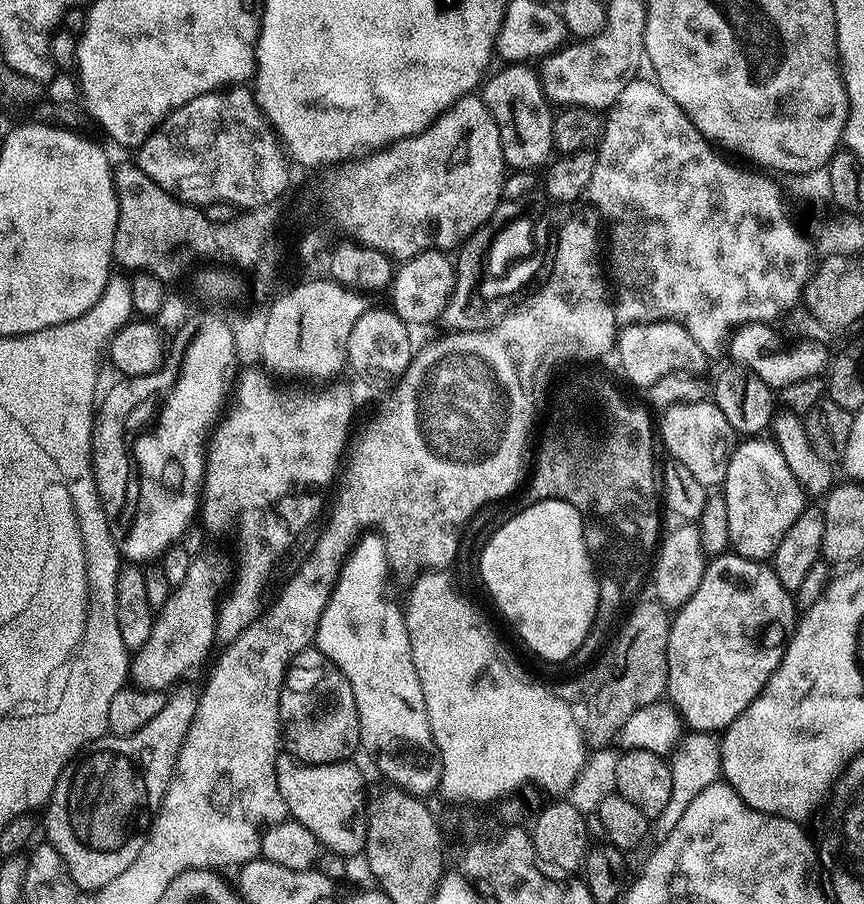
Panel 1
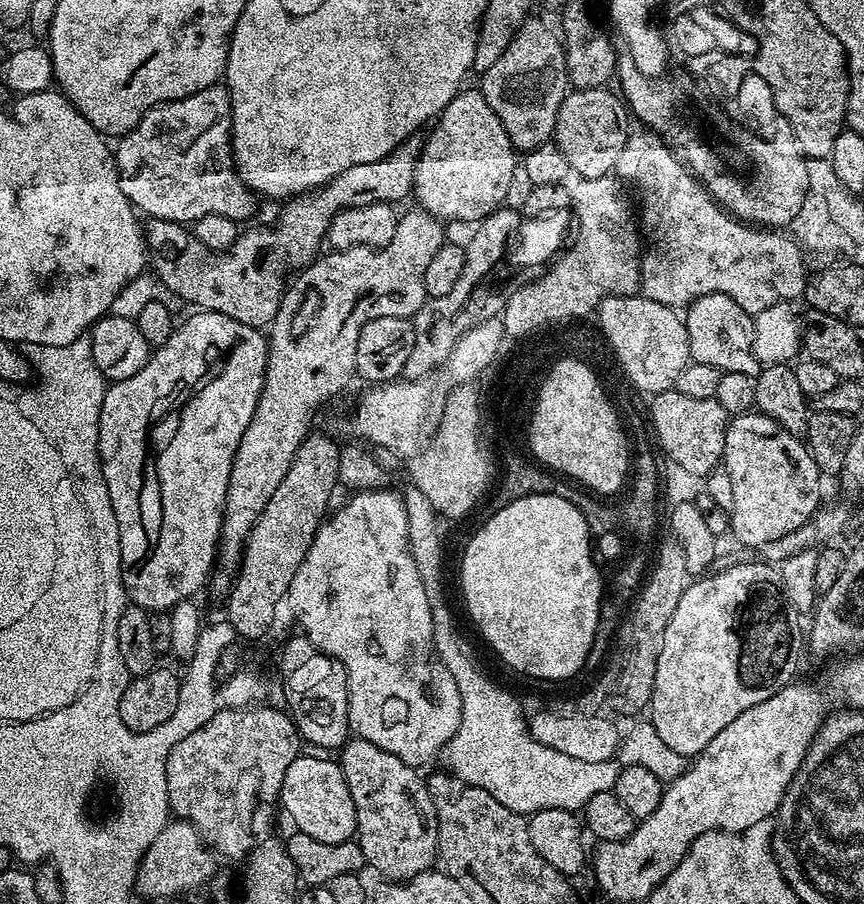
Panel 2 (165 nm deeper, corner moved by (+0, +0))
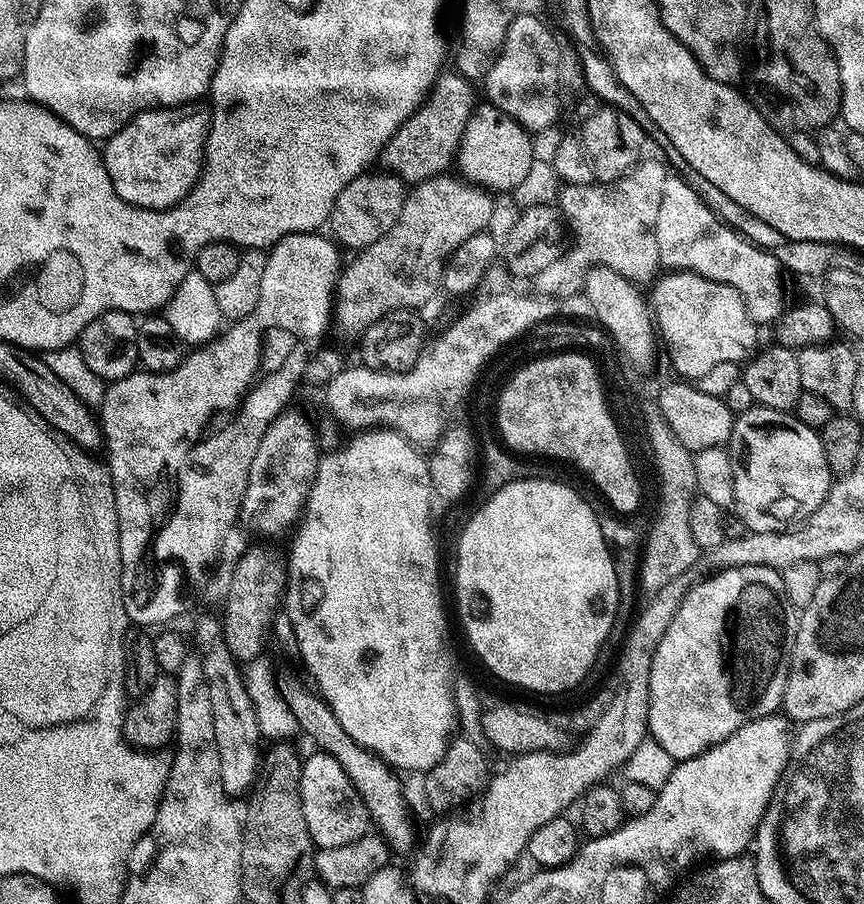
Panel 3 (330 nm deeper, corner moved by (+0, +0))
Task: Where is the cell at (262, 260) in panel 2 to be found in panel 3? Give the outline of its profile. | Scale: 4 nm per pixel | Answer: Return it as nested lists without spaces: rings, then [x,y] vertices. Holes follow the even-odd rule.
[[[455,70],[447,72],[445,71],[436,77],[436,81],[433,82],[432,88],[428,91],[428,97],[424,99],[419,110],[392,135],[390,142],[384,145],[382,153],[383,167],[393,175],[400,177],[405,185],[415,186],[421,184],[424,180],[447,173],[451,169],[448,167],[454,164],[457,159],[466,126],[478,107],[476,92],[472,89],[475,88],[473,81],[466,79],[465,76],[460,75]]]

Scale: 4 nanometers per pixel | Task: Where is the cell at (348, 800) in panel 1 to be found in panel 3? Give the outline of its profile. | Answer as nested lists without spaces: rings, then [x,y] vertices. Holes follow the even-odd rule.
[[[316,750],[313,756],[302,763],[302,814],[306,814],[306,830],[310,830],[310,838],[317,849],[330,846],[346,846],[346,842],[354,842],[365,835],[370,828],[368,807],[346,770],[330,758],[330,754]]]

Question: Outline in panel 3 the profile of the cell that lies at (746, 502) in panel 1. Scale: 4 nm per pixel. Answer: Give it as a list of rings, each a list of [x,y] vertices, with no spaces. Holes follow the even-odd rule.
[[[754,406],[750,410],[739,413],[732,421],[732,437],[728,439],[726,447],[730,454],[730,462],[734,466],[734,498],[736,499],[734,512],[748,532],[783,532],[803,522],[807,516],[814,514],[814,510],[818,510],[818,506],[822,506],[822,502],[828,497],[828,492],[833,486],[834,477],[826,462],[826,450],[822,450],[819,431],[806,426],[791,411],[779,412],[773,408]]]

